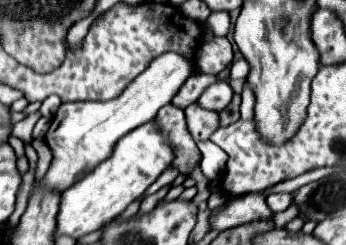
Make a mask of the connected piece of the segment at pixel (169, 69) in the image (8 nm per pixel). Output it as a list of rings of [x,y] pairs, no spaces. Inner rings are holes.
[[[167,52],[157,56],[143,74],[139,74],[121,96],[107,102],[65,102],[59,106],[57,114],[51,120],[51,126],[45,134],[45,142],[53,152],[53,162],[41,180],[43,188],[55,188],[57,192],[65,192],[75,182],[85,178],[97,164],[107,160],[113,152],[113,146],[127,132],[137,126],[153,120],[165,104],[171,102],[175,92],[183,86],[183,82],[191,76],[191,64],[185,56],[177,52]]]

